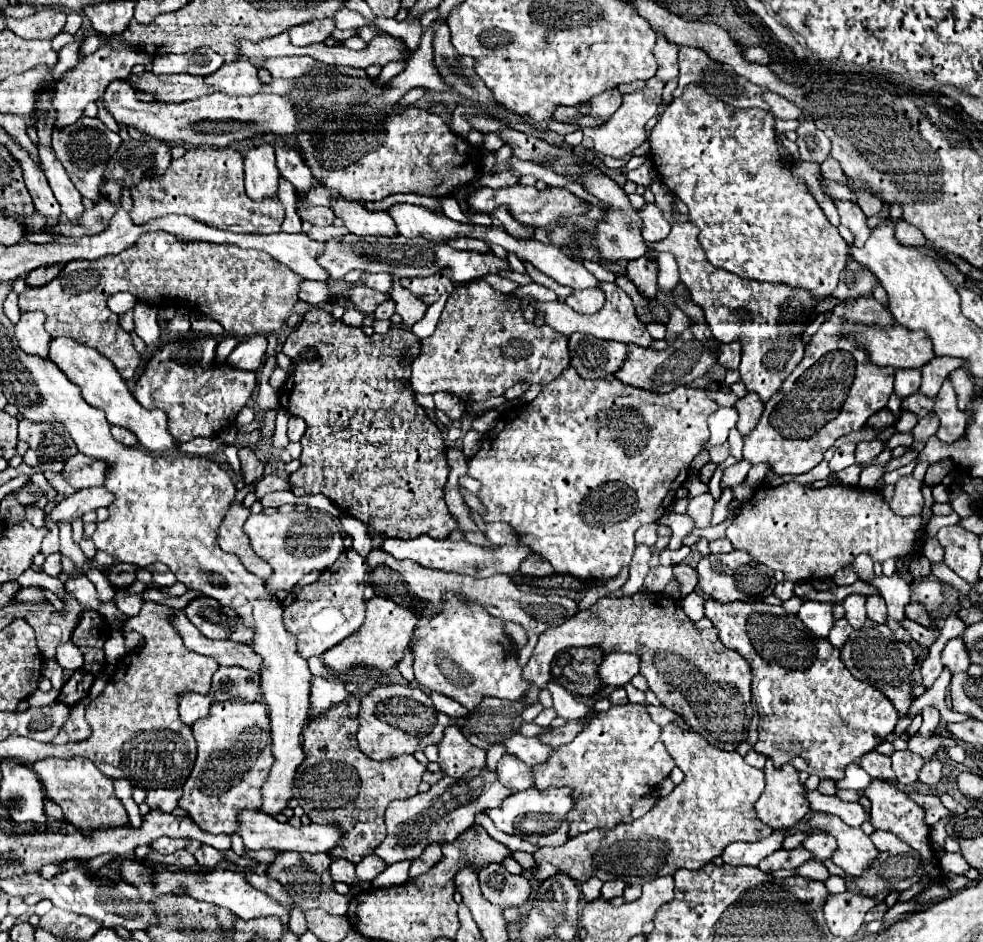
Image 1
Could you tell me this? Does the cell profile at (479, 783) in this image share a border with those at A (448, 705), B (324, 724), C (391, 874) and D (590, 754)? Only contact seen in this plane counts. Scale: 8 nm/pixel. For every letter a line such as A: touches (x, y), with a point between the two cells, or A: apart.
A: apart
B: touches (384, 818)
C: touches (398, 862)
D: apart

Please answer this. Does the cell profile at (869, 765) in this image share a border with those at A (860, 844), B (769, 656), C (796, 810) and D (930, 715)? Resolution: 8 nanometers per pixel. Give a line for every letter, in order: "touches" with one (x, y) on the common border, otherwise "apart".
A: apart
B: touches (864, 754)
C: apart
D: apart

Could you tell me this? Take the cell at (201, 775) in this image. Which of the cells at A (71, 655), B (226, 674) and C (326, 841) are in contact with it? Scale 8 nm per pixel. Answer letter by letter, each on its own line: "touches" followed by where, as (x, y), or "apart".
A: apart
B: touches (239, 700)
C: touches (238, 816)

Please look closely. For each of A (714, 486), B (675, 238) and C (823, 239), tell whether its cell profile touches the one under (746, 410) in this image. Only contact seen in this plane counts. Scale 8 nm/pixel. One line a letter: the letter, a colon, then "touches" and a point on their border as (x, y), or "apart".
A: apart
B: touches (758, 396)
C: apart

